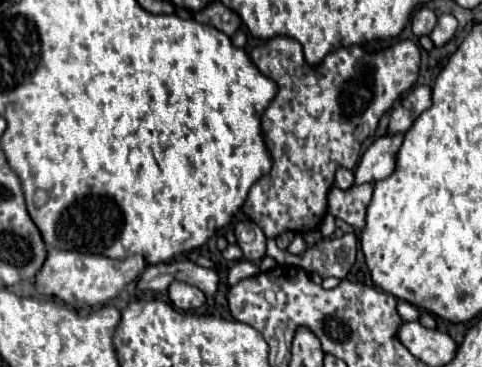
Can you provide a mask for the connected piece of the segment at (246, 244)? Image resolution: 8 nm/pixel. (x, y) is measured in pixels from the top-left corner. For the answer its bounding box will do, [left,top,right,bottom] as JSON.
[234,221,266,263]

